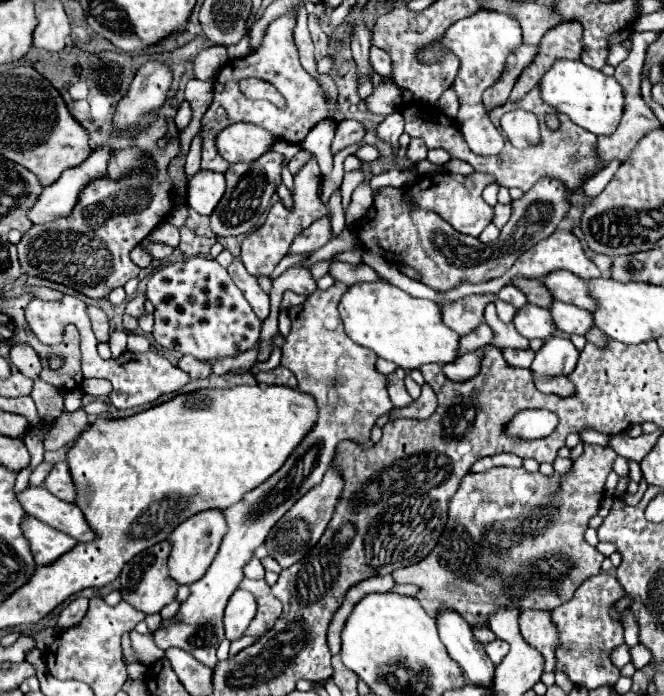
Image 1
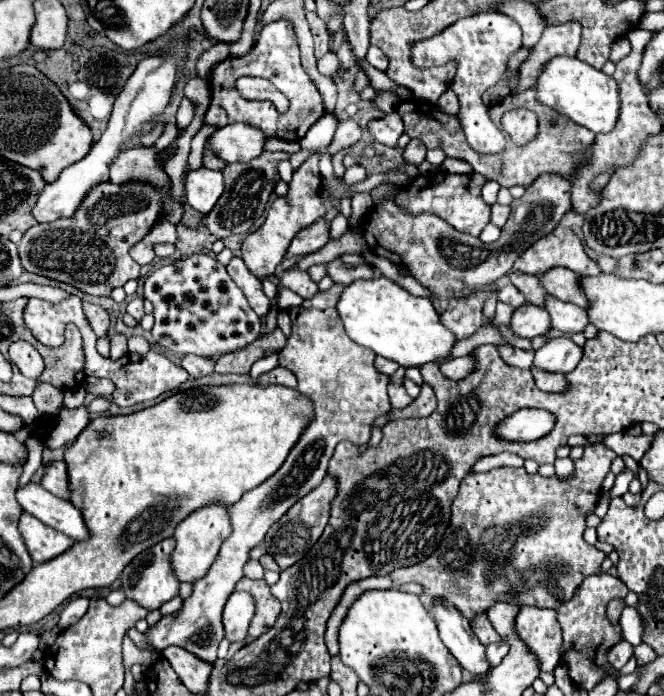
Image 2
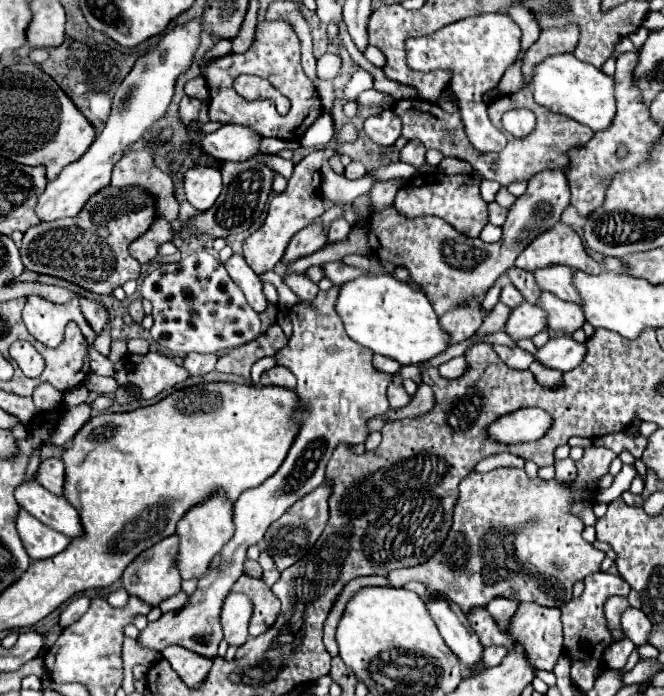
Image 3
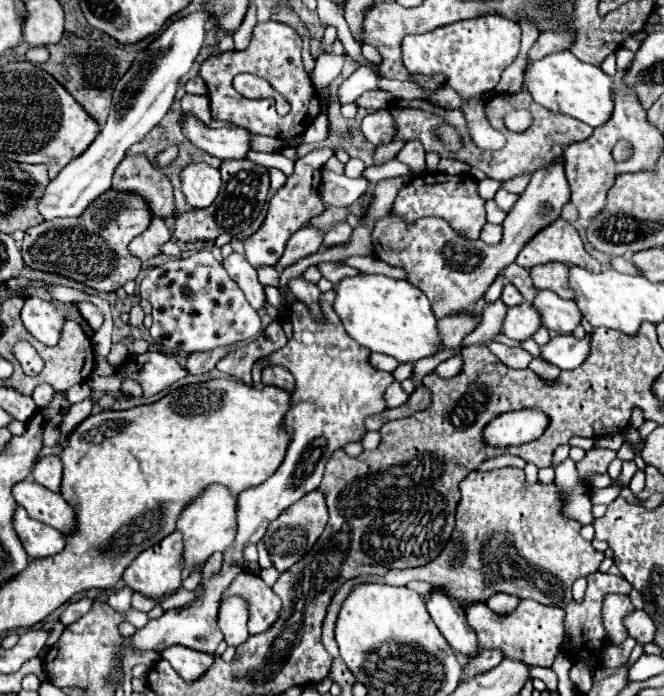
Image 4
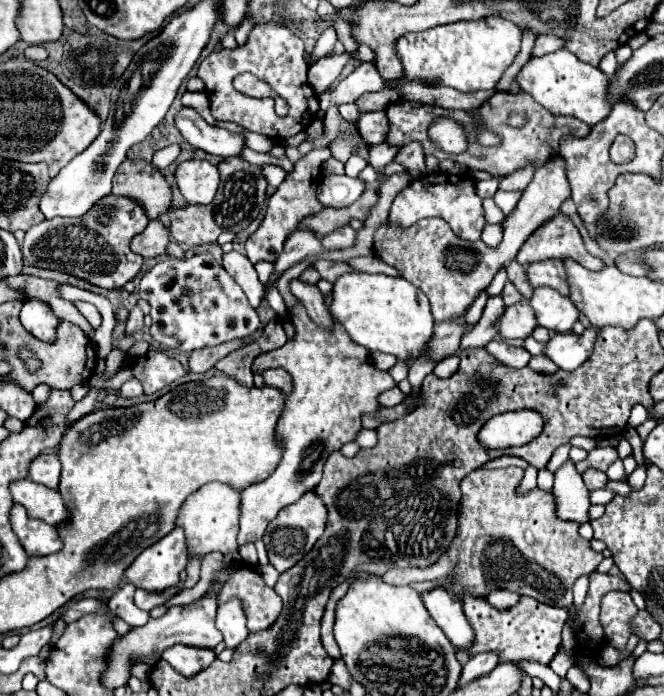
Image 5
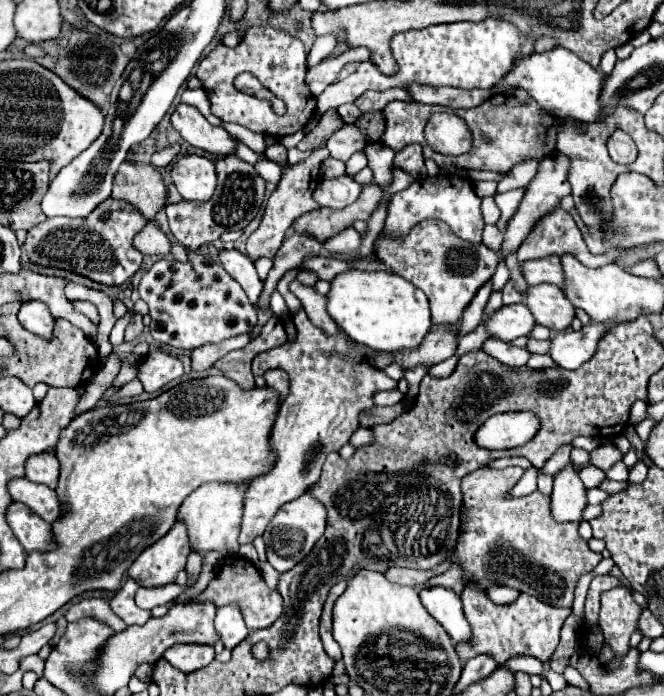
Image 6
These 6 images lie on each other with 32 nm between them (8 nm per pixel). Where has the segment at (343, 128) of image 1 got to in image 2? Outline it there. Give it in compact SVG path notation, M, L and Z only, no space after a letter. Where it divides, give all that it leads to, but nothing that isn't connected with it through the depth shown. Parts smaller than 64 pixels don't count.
M346 120L346 122L338 124L336 136L334 136L334 140L332 140L328 150L330 150L330 154L336 154L336 152L340 152L346 146L356 144L358 140L360 140L360 128L358 128L358 124L354 120Z

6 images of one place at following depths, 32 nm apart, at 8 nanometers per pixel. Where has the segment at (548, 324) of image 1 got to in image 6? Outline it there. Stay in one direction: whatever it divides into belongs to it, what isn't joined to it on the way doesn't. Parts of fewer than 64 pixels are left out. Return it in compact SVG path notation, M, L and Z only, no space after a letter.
M522 302L502 306L500 310L492 312L484 322L488 334L492 338L498 338L498 340L504 340L504 342L512 342L520 336L528 336L534 324L536 322L532 320L528 306L522 304Z

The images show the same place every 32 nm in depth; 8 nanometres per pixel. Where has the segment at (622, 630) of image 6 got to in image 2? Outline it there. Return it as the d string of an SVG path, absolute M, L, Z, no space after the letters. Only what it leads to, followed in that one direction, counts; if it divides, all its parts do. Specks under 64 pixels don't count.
M614 598L614 600L610 600L610 602L608 602L606 616L608 616L608 620L610 620L612 624L618 624L620 614L622 614L622 608L626 608L626 604L624 604L624 600L622 600L622 598Z

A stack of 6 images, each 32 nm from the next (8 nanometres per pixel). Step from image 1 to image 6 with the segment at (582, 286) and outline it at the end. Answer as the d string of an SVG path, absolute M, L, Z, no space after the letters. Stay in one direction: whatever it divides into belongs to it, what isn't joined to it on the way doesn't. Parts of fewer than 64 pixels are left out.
M546 256L544 260L526 260L522 264L522 274L528 284L550 282L550 284L562 286L562 280L564 280L558 256Z

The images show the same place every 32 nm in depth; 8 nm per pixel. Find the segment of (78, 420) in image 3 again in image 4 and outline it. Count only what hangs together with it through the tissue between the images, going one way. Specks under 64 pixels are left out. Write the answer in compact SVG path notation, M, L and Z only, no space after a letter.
M92 396L86 398L86 400L82 400L82 402L78 402L78 404L74 404L70 408L70 412L62 420L62 438L60 440L64 440L86 416L90 416L92 408L94 408L94 398Z

